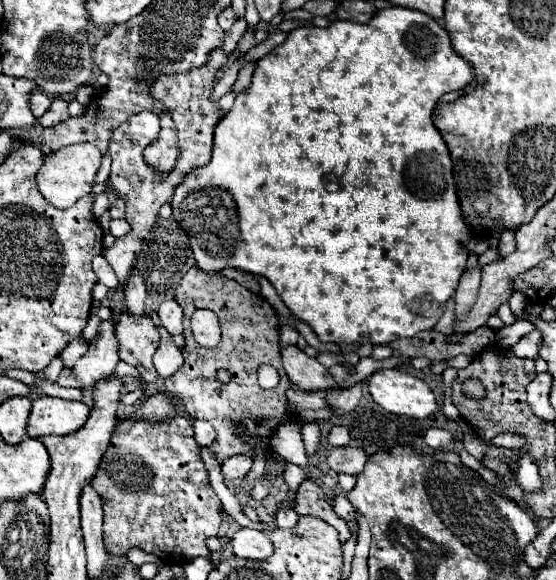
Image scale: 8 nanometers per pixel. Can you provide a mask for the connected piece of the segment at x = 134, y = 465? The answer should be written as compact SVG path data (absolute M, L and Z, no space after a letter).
M174 417L162 423L124 421L116 427L112 441L102 457L100 473L90 481L102 497L104 507L104 543L116 557L124 557L132 547L154 553L164 563L188 563L196 557L210 557L206 547L208 537L216 537L220 529L220 499L210 487L208 471L200 457L200 445L194 441L192 423L186 417Z

